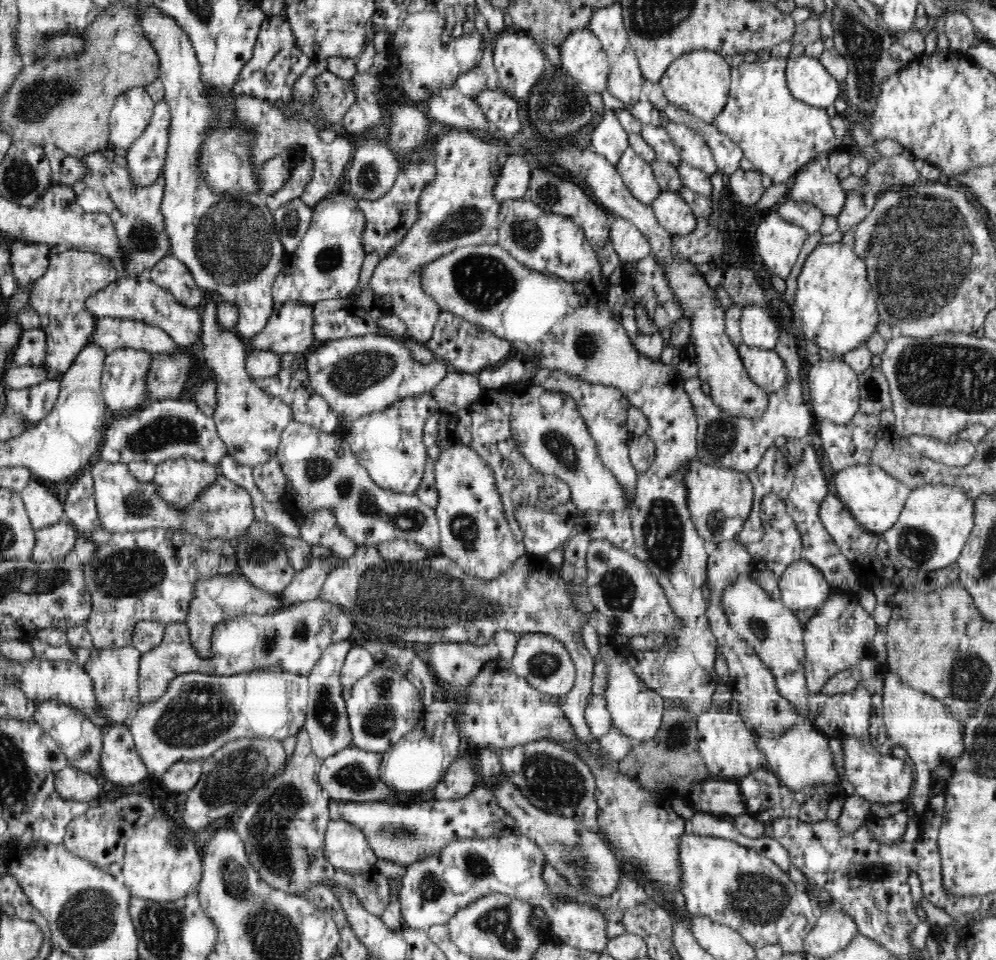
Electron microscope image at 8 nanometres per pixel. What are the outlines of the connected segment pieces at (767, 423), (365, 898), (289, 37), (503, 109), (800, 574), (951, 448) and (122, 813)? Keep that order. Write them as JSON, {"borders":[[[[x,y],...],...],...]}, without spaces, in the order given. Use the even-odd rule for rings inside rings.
{"borders":[[[[780,330],[779,340],[774,349],[786,361],[786,365],[790,369],[790,380],[783,391],[770,396],[768,410],[759,420],[727,416],[718,410],[698,376],[685,381],[685,392],[688,394],[697,416],[697,456],[704,463],[718,464],[741,473],[750,473],[758,468],[760,461],[763,460],[767,450],[775,444],[774,440],[778,436],[802,438],[809,432],[813,423],[813,413],[810,413],[810,408],[808,408],[810,403],[803,398],[802,378],[798,376],[802,364],[794,335],[789,334],[786,330]]],[[[304,728],[296,738],[295,751],[288,757],[283,773],[256,790],[232,824],[243,839],[248,862],[259,872],[260,879],[270,887],[279,888],[288,894],[303,896],[304,891],[322,885],[324,880],[331,880],[343,888],[348,886],[358,895],[359,901],[370,914],[380,917],[391,902],[391,880],[378,871],[376,882],[372,874],[360,872],[356,878],[328,862],[324,841],[330,822],[331,802],[317,781],[322,760],[312,753],[309,735]]],[[[285,15],[265,18],[261,23],[256,46],[253,47],[252,53],[252,59],[242,67],[240,74],[237,75],[234,90],[270,104],[288,101],[292,82],[296,82],[296,74],[300,74],[300,70],[304,70],[304,66],[308,66],[309,57],[297,48],[292,29],[289,28]]],[[[482,89],[474,99],[491,119],[491,122],[499,130],[504,131],[504,134],[514,135],[522,128],[518,115],[520,106],[513,97],[506,95],[502,90]]],[[[803,556],[779,576],[779,597],[793,611],[821,607],[831,594],[825,576]]],[[[910,434],[907,438],[916,450],[924,456],[952,466],[966,466],[975,454],[974,445],[969,441],[959,439],[955,443],[948,441],[938,441],[920,434]]],[[[127,794],[122,798],[107,801],[98,808],[89,808],[84,816],[78,816],[68,824],[63,845],[68,852],[80,857],[90,859],[96,866],[108,869],[112,863],[121,863],[125,860],[125,846],[135,833],[136,829],[152,821],[154,806],[150,798]]]]}

